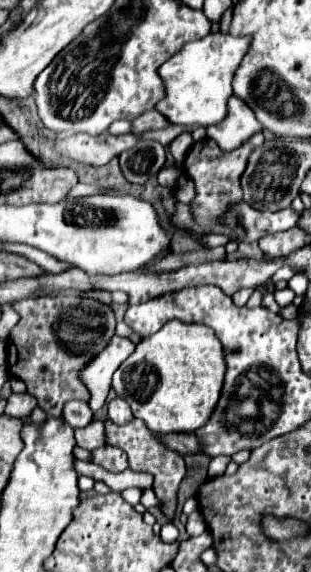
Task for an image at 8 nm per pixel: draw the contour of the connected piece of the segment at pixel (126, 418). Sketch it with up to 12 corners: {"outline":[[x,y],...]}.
{"outline":[[123,398],[109,402],[109,420],[123,426],[133,412]]}

